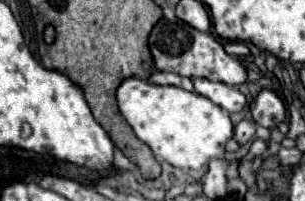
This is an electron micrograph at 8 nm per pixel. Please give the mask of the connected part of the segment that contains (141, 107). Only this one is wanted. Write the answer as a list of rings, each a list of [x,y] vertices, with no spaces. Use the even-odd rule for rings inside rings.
[[[128,77],[118,87],[118,107],[132,131],[144,141],[158,161],[182,169],[202,169],[210,159],[224,159],[224,147],[232,139],[230,115],[210,99],[180,87],[162,87]]]

